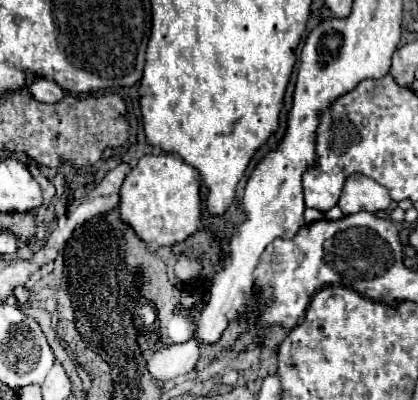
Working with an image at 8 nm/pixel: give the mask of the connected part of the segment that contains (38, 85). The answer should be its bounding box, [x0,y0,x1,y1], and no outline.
[26,77,64,103]

